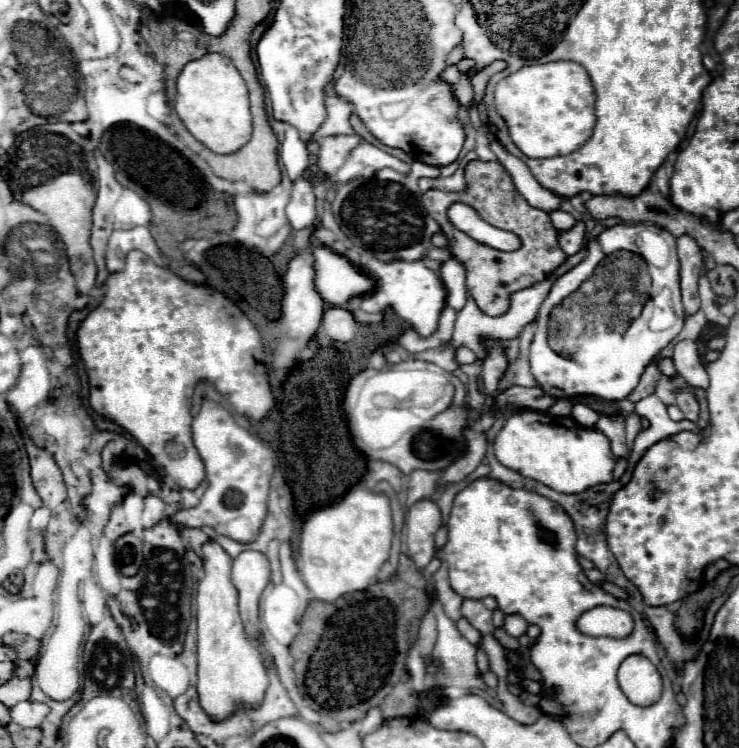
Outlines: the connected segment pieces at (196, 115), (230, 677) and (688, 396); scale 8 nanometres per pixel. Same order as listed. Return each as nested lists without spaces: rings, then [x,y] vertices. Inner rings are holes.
[[[207,53],[201,59],[189,61],[177,77],[175,111],[189,129],[213,153],[233,153],[249,141],[253,131],[251,111],[247,99],[247,87],[231,59],[219,53]]]
[[[215,541],[203,545],[203,573],[197,587],[197,695],[201,709],[211,721],[225,721],[237,711],[257,709],[269,685],[259,647],[245,639],[241,617],[237,615],[237,591],[233,591],[233,583],[229,579],[231,563],[229,555]]]
[[[683,389],[683,391],[679,391],[675,405],[685,413],[685,419],[697,421],[699,405],[697,405],[697,399],[695,399],[695,395],[693,395],[693,389]]]

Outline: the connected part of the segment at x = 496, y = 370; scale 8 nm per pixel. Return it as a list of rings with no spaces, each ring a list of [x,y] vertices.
[[[487,343],[489,345],[489,357],[483,363],[483,391],[485,395],[491,395],[497,385],[501,375],[507,369],[507,361],[503,357],[503,347],[499,343]]]

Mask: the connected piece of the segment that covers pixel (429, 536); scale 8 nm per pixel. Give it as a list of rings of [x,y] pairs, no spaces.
[[[421,499],[407,511],[409,557],[419,569],[425,569],[435,557],[435,533],[439,527],[441,511],[435,501]]]

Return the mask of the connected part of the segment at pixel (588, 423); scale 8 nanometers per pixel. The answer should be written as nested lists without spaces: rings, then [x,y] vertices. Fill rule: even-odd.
[[[577,403],[577,405],[573,407],[571,417],[573,417],[577,423],[581,423],[583,427],[595,427],[595,423],[597,423],[597,419],[599,419],[599,415],[597,415],[593,409],[589,409],[587,405],[581,405],[581,403]]]

